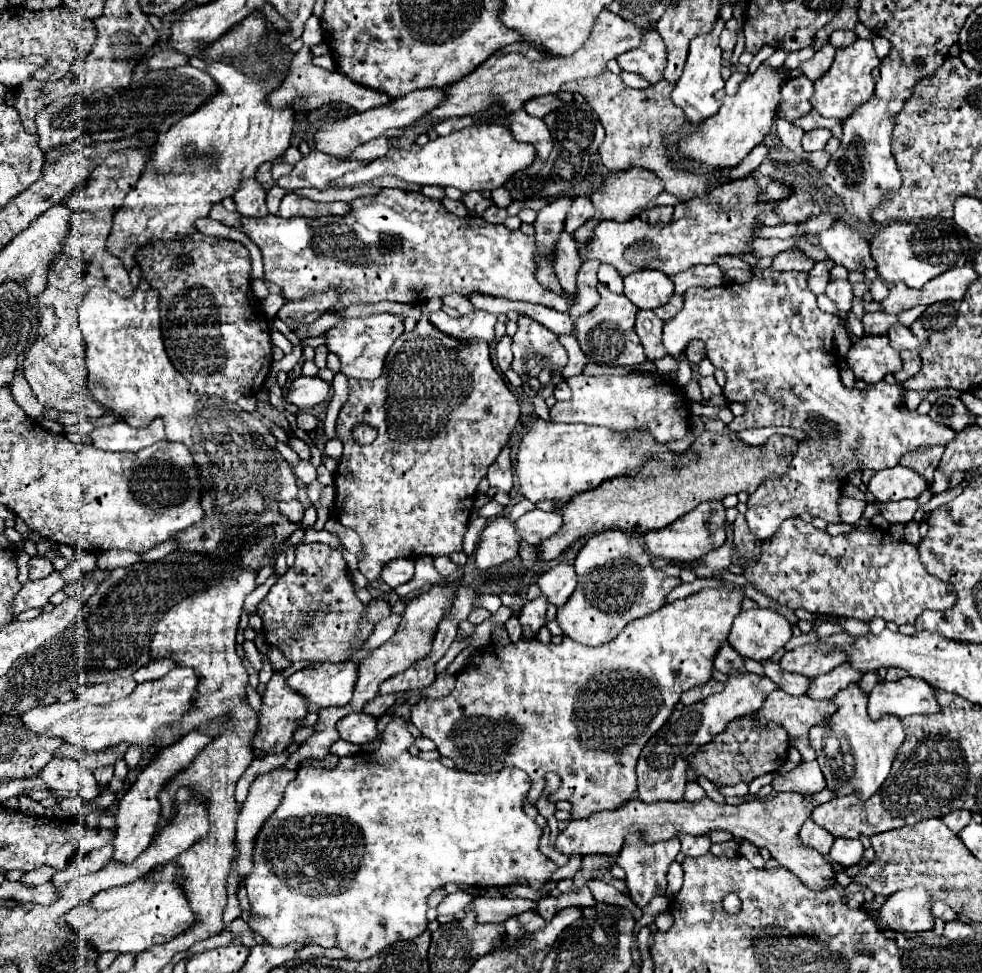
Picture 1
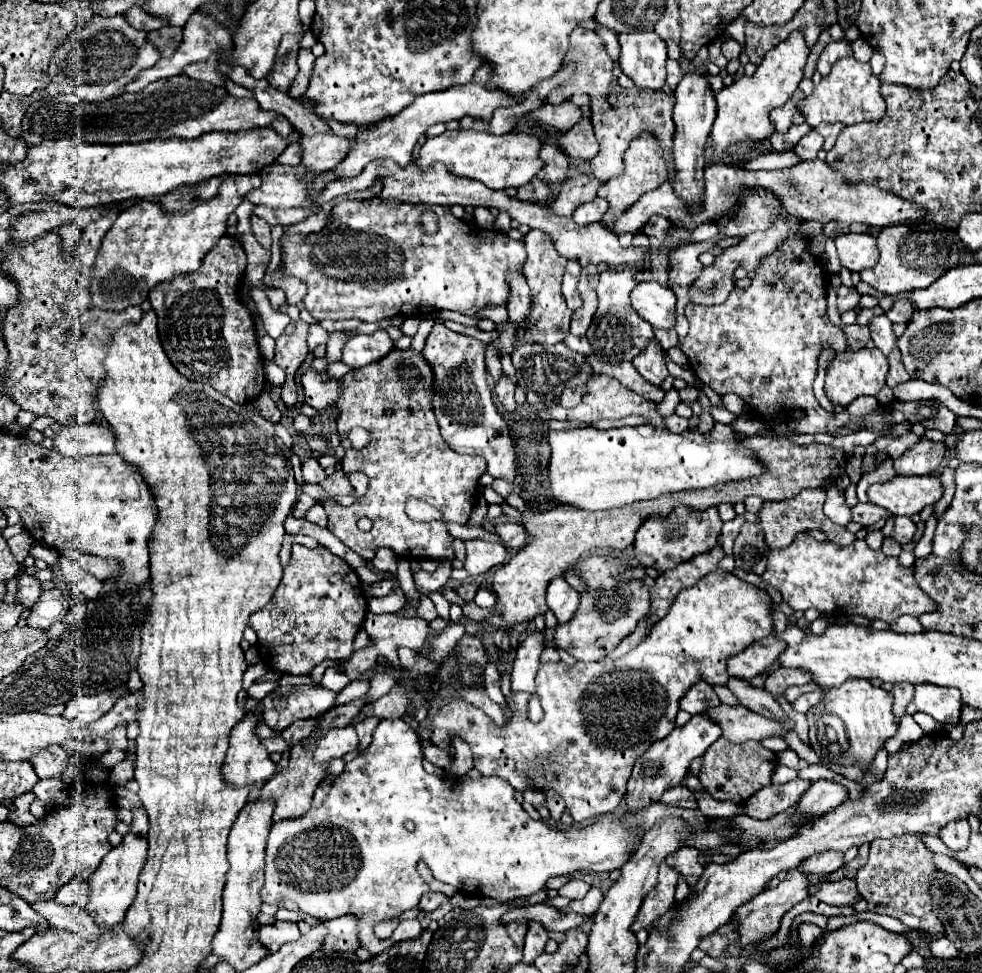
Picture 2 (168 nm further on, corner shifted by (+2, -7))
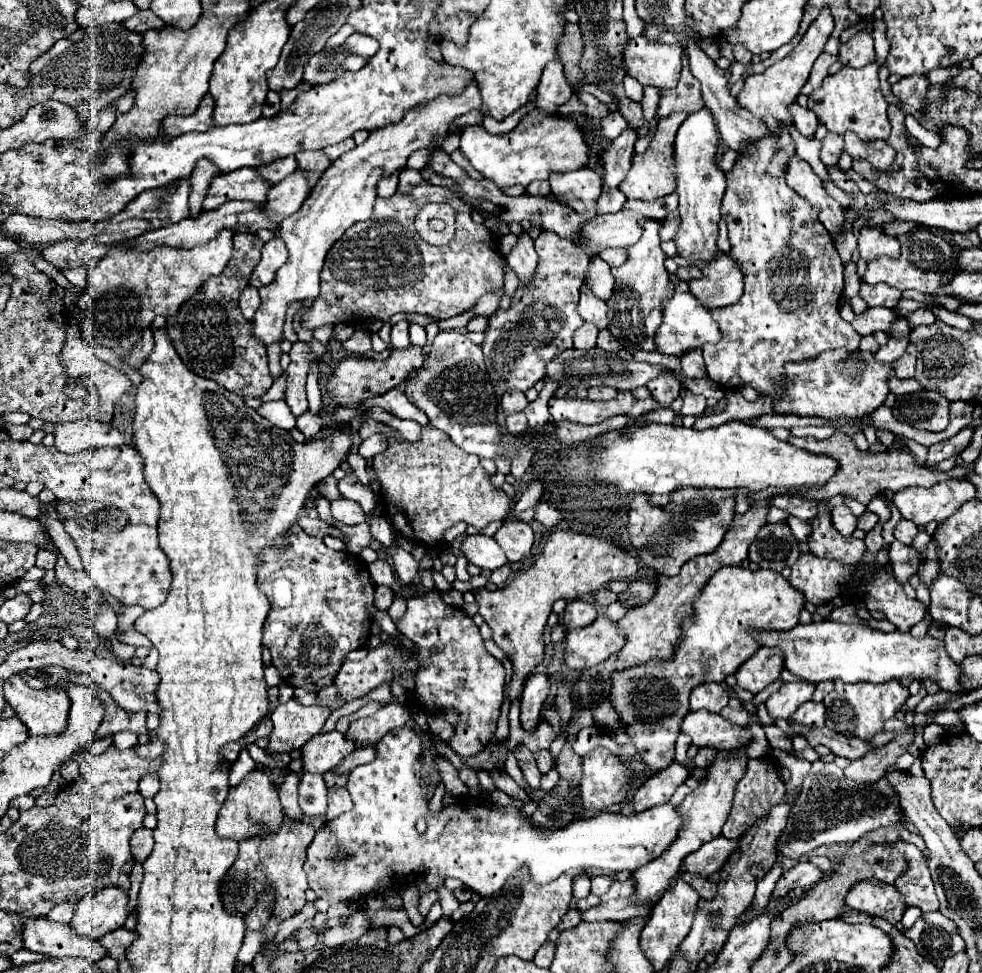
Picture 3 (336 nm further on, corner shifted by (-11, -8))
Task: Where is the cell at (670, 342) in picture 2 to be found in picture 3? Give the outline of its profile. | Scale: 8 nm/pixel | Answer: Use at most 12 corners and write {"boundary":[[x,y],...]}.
{"boundary":[[699,347],[685,351],[681,367],[687,377],[703,377]]}

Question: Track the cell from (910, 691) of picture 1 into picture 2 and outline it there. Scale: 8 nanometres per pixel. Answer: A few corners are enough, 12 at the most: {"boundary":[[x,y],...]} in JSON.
{"boundary":[[918,684],[912,702],[940,724],[960,724],[960,690]]}

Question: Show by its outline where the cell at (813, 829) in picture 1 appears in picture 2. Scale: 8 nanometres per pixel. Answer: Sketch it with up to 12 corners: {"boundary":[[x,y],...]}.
{"boundary":[[796,868],[734,914],[738,942],[728,954],[766,940],[782,916],[808,896]]}

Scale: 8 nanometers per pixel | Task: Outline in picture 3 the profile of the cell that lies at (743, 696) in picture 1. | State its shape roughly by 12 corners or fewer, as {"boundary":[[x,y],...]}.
{"boundary":[[673,761],[635,793],[635,811],[663,805],[691,775]]}

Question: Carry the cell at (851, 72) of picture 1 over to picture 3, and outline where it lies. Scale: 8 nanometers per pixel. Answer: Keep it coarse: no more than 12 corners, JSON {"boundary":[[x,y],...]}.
{"boundary":[[877,63],[843,67],[809,95],[833,133],[887,139]]}

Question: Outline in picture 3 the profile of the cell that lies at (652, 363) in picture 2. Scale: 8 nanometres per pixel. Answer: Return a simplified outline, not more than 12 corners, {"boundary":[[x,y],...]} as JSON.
{"boundary":[[661,371],[649,381],[653,397],[661,407],[671,407],[681,383],[673,373]]}

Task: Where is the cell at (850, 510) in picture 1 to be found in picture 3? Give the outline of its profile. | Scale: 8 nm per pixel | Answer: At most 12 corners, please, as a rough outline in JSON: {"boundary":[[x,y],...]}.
{"boundary":[[847,505],[835,507],[833,525],[845,537],[853,535],[857,517]]}

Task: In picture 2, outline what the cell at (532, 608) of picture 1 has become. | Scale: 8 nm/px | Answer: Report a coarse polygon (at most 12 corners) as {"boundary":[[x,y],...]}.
{"boundary":[[542,632],[528,634],[514,656],[510,688],[532,692],[544,650]]}

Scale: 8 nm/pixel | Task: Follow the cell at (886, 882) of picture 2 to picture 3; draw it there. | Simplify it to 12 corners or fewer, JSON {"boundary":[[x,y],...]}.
{"boundary":[[905,841],[893,851],[907,869],[895,879],[907,907],[937,911],[923,853]]}

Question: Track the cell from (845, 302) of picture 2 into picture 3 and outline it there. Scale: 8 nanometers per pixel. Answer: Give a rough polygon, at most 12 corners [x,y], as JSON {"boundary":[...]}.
{"boundary":[[861,283],[859,295],[869,307],[895,307],[901,291]]}

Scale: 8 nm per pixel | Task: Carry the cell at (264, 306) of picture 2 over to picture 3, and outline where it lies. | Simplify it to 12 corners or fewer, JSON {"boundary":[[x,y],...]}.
{"boundary":[[279,233],[261,249],[261,261],[249,285],[263,287],[287,261],[287,247]]}

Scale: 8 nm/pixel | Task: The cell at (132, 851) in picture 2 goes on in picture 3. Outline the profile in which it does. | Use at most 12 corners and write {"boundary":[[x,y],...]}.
{"boundary":[[109,885],[83,897],[71,919],[99,939],[125,925],[129,893]]}

